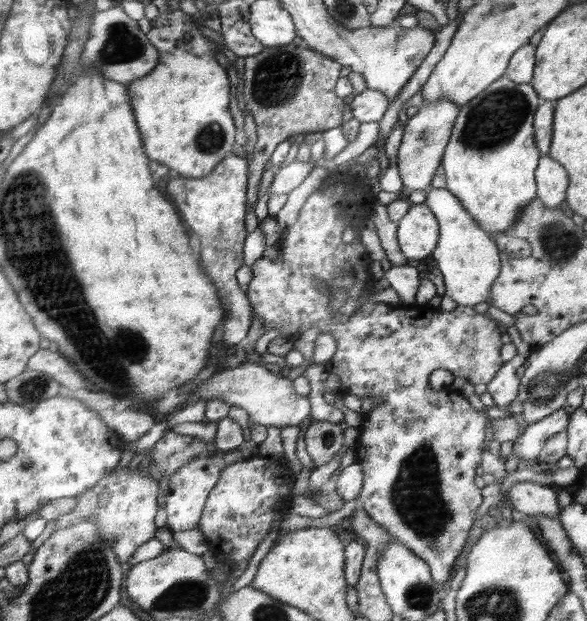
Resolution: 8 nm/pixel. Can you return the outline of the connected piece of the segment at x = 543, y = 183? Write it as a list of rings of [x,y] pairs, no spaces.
[[[548,154],[543,156],[537,167],[536,180],[538,189],[537,196],[546,207],[555,208],[555,206],[559,206],[565,200],[565,190],[568,190],[567,184],[571,180],[567,180],[567,172],[565,172],[565,168],[563,168],[563,165],[559,161],[550,157]]]

